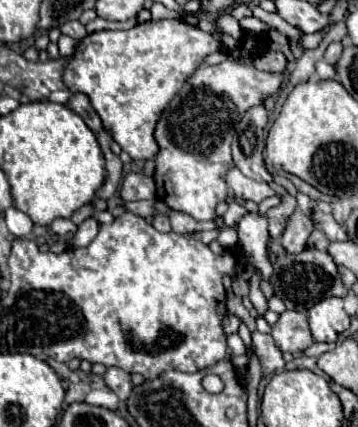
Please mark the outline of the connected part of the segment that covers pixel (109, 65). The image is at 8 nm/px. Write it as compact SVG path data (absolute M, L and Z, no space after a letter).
M149 20L129 30L103 30L87 34L79 42L65 70L63 82L71 92L85 92L89 96L91 106L99 114L105 130L109 130L123 152L127 152L135 162L145 162L155 158L155 154L159 152L153 130L163 108L179 92L185 80L203 64L203 58L215 50L219 50L219 42L209 32L203 32L197 26L181 20Z

